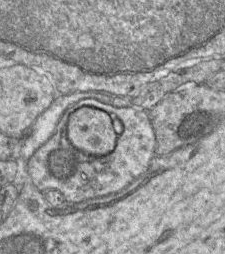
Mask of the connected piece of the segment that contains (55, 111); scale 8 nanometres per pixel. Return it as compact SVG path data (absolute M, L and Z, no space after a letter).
M74 92L57 94L51 105L42 112L30 126L30 135L22 139L20 158L28 162L32 155L45 144L55 133L57 124L65 110L81 99L95 98L103 103L111 104L116 95L99 92Z

